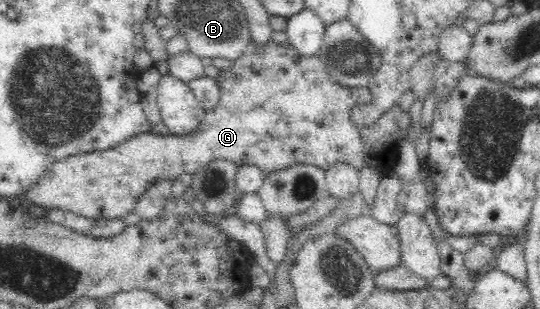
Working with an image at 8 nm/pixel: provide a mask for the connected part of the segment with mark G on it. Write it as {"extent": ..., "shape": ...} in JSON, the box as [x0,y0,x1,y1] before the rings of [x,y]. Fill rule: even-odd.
{"extent":[22,42,412,218],"shape":[[[269,42],[265,47],[251,44],[243,56],[234,62],[232,70],[221,72],[217,80],[221,89],[218,106],[206,112],[203,121],[193,132],[179,136],[169,132],[163,135],[151,130],[136,134],[109,150],[63,158],[44,173],[36,186],[25,192],[22,205],[39,212],[57,208],[71,210],[87,218],[124,218],[134,210],[139,198],[154,183],[161,180],[172,182],[183,174],[195,175],[197,170],[206,168],[215,159],[227,159],[238,167],[255,165],[266,176],[296,164],[310,164],[329,171],[335,164],[344,162],[357,173],[364,169],[375,169],[383,178],[393,173],[397,150],[412,122],[409,110],[403,110],[395,104],[371,126],[355,126],[351,121],[351,112],[358,105],[371,100],[370,90],[341,86],[327,73],[318,55],[303,56],[288,44],[278,46]]]}

